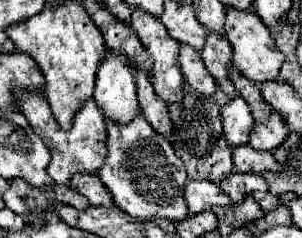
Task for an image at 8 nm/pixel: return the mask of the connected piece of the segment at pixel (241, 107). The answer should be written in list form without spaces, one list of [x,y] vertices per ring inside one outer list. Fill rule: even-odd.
[[[241,96],[233,98],[221,112],[221,122],[223,122],[223,138],[231,148],[249,144],[249,134],[255,126],[255,120],[251,116],[249,106]]]

